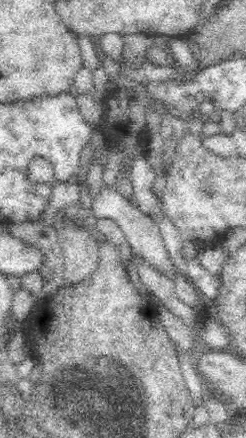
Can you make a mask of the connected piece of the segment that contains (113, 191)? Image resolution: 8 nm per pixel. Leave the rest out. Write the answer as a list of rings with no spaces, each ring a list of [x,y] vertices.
[[[102,181],[102,186],[98,187],[98,191],[92,192],[91,195],[91,211],[93,215],[97,219],[104,218],[115,221],[131,245],[131,251],[158,267],[168,278],[172,279],[178,271],[176,271],[173,260],[166,251],[158,225],[151,217],[143,212],[138,205],[130,202],[129,196],[121,194],[115,186],[108,185],[104,181]]]

